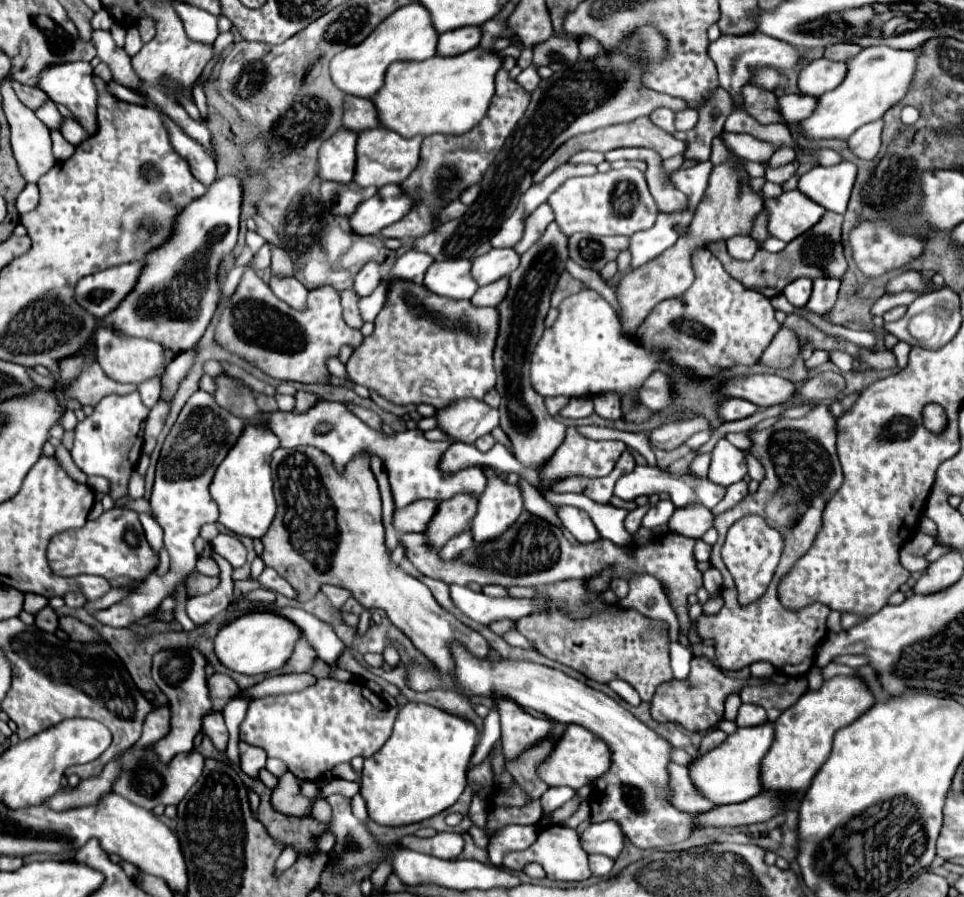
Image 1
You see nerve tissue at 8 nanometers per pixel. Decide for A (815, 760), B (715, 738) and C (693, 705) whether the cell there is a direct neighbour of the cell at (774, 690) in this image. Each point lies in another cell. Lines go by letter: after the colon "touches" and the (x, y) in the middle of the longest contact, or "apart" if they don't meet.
A: touches (790, 706)
B: apart
C: touches (748, 685)

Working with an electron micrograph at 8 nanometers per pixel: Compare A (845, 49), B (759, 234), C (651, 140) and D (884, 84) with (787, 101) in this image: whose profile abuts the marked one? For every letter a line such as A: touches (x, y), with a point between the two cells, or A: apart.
A: apart
B: apart
C: apart
D: touches (812, 111)

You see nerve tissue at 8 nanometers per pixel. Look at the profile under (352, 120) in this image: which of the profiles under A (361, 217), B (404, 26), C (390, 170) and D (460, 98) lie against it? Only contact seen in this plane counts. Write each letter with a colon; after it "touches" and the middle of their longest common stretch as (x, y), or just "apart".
A: apart
B: touches (358, 96)
C: touches (368, 129)
D: touches (375, 111)

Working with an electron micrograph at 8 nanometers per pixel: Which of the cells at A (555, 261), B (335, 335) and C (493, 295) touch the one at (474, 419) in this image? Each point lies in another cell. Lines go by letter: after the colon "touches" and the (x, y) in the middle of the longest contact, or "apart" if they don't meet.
A: touches (499, 416)
B: apart
C: apart

